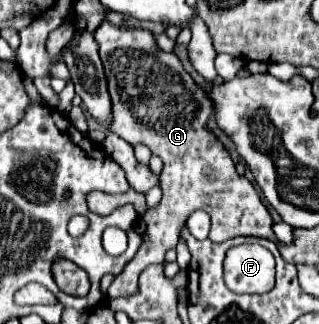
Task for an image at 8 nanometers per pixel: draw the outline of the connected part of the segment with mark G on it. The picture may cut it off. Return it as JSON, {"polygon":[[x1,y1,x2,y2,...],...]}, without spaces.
{"polygon":[[107,21,95,31,95,41,99,43,99,55,107,71,115,111,115,119,109,127,131,145,147,145,165,165,163,197,157,207,149,207,143,215,143,221,147,223,147,239,143,239,143,245,123,273,115,277,107,295,111,299,135,295,139,291,137,281,141,271,151,263,165,261,165,253,177,245,179,229,197,209,209,213,217,243,239,235,277,241,271,229,271,215,261,203,259,193,245,177,237,175,227,149,207,129,211,101,185,71,181,59,175,53,161,51,151,31,123,31]]}

